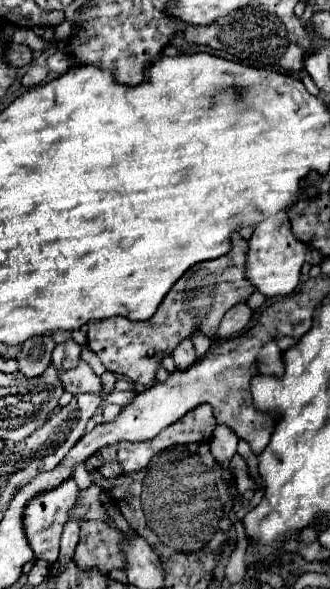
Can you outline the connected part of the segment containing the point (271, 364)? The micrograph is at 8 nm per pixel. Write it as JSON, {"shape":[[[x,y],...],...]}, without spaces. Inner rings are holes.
{"shape":[[[275,342],[265,344],[263,356],[259,362],[259,372],[265,376],[283,376],[285,364],[283,364],[283,354]]]}

